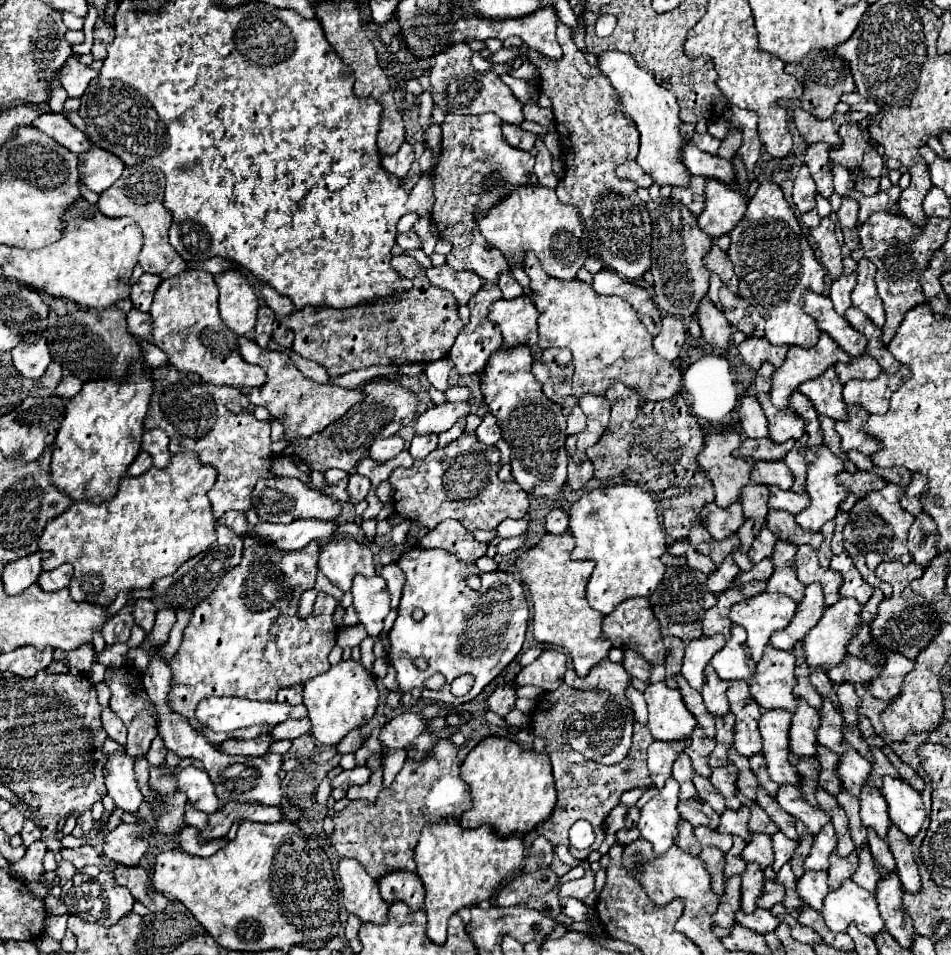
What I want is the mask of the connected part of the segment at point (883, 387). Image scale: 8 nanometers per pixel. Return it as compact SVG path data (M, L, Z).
M900 366L900 372L892 378L878 378L872 382L850 380L844 386L844 402L848 406L860 406L868 414L886 414L890 408L890 396L910 378L910 368Z

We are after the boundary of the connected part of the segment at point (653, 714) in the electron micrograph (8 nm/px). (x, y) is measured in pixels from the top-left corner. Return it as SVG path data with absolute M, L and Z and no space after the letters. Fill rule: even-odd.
M658 682L646 688L644 698L650 714L648 728L656 740L674 742L692 736L698 722L684 706L680 690L672 690L664 682Z

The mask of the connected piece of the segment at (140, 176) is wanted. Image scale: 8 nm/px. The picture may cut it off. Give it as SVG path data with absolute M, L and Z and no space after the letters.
M136 164L136 166L126 166L122 176L106 192L100 194L98 210L110 218L130 216L132 220L136 220L136 224L144 232L144 248L142 248L140 260L138 260L140 266L144 268L144 272L150 272L150 274L156 274L162 278L172 278L172 276L184 272L188 266L168 242L168 228L172 224L172 212L164 208L162 198L164 198L164 174L162 174L162 170L158 170L154 166Z

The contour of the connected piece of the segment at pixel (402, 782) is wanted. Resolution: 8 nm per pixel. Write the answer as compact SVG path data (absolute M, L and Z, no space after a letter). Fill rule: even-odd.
M440 740L424 762L406 760L392 786L380 792L376 804L370 806L356 800L344 810L336 812L330 840L340 858L358 860L374 880L398 870L416 872L414 848L420 832L440 820L458 820L470 808L470 804L470 792L460 778L458 752L452 742Z

